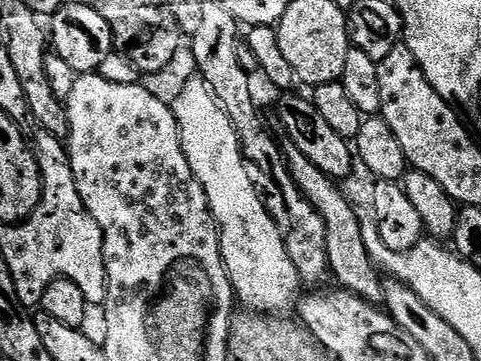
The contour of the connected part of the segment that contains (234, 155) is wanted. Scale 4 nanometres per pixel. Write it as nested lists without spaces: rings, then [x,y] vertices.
[[[193,78],[188,80],[183,85],[182,92],[172,99],[172,106],[178,126],[182,128],[182,148],[188,157],[188,165],[204,189],[210,211],[218,225],[218,236],[222,242],[222,260],[230,283],[234,286],[237,302],[241,306],[243,303],[246,306],[243,308],[254,313],[286,313],[284,311],[290,306],[290,310],[295,306],[299,298],[298,287],[300,288],[296,265],[292,265],[292,257],[288,257],[286,236],[266,208],[266,202],[252,185],[251,178],[248,177],[246,162],[242,160],[242,146],[232,121],[224,113],[218,98],[215,97],[205,79]]]

